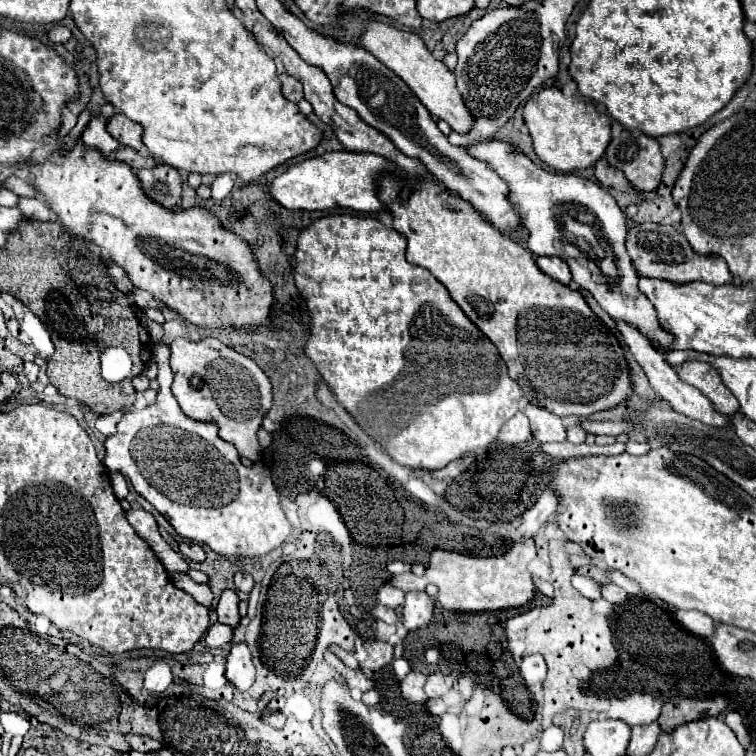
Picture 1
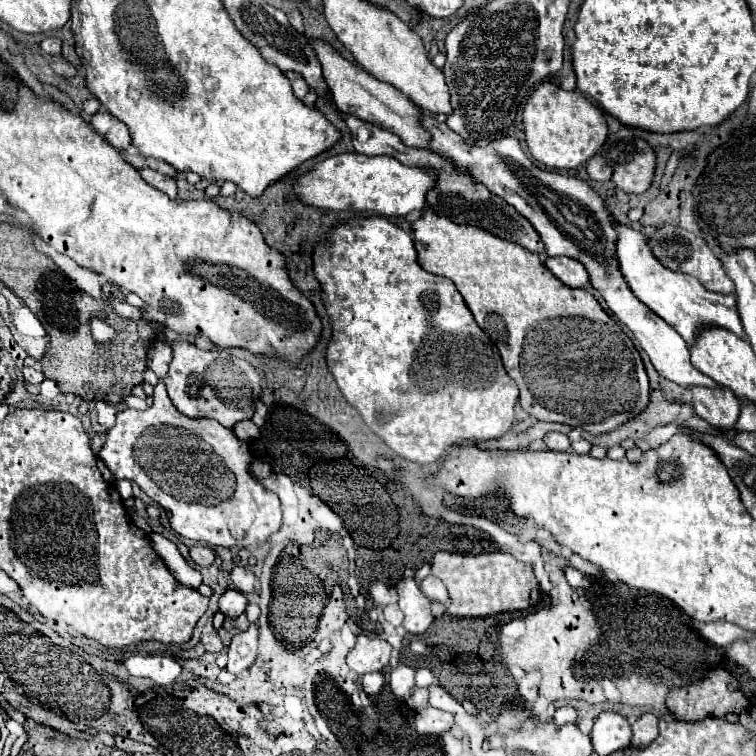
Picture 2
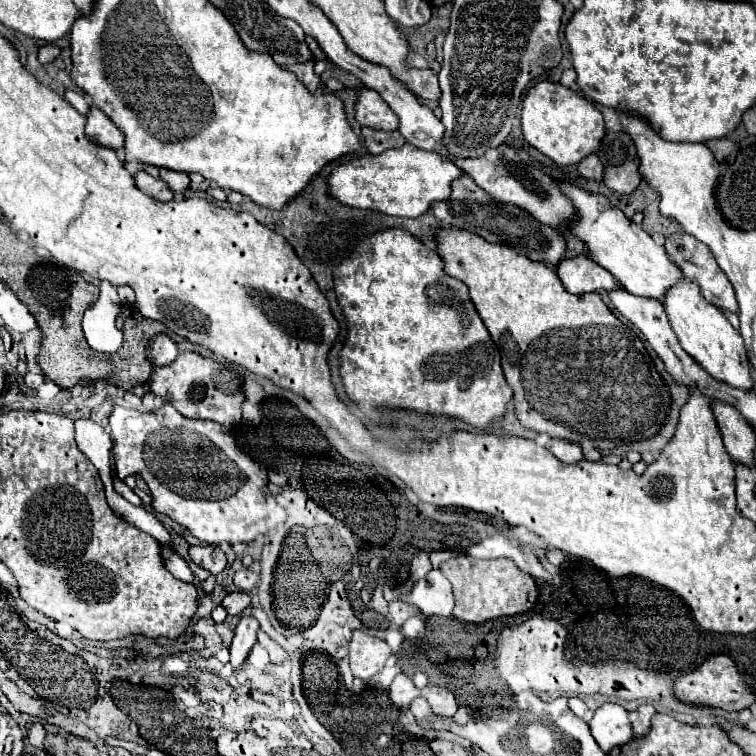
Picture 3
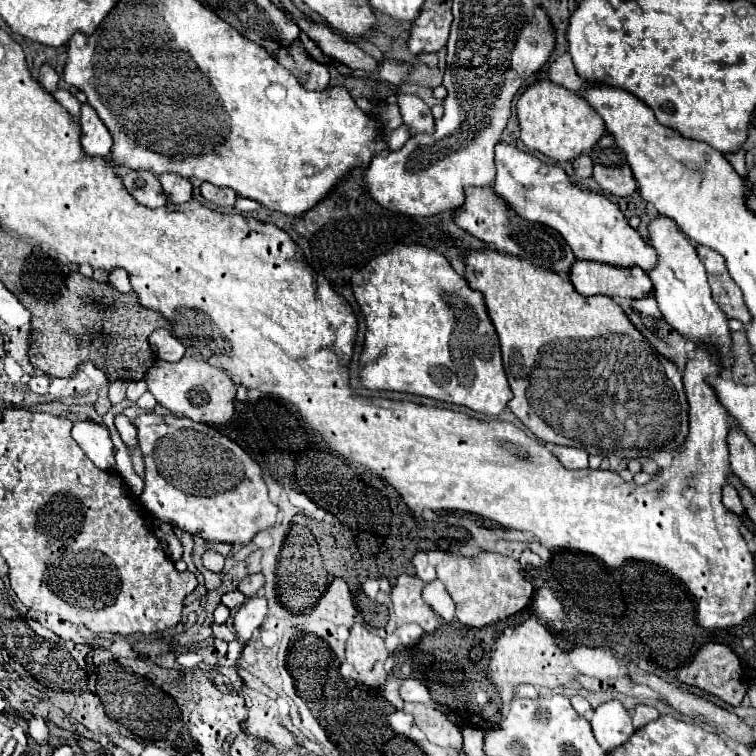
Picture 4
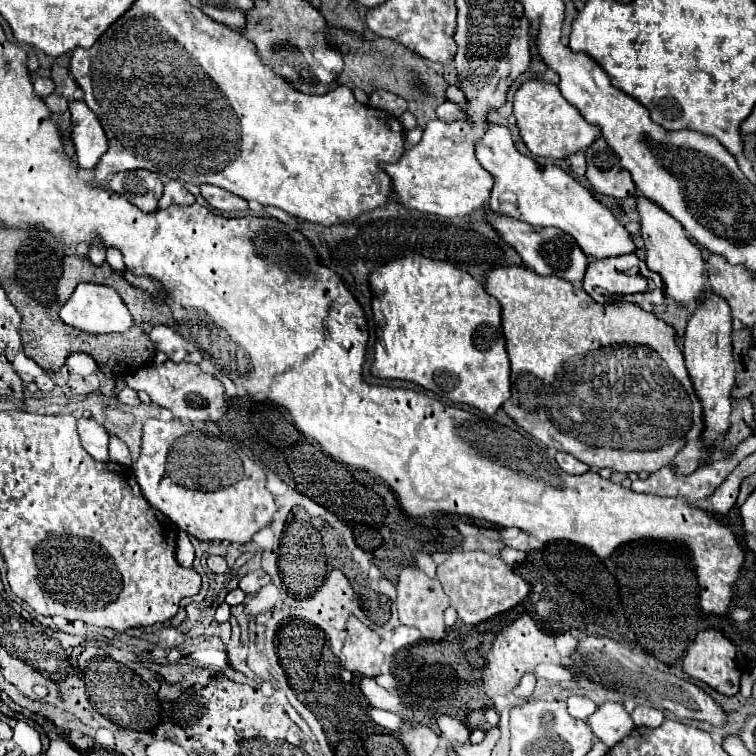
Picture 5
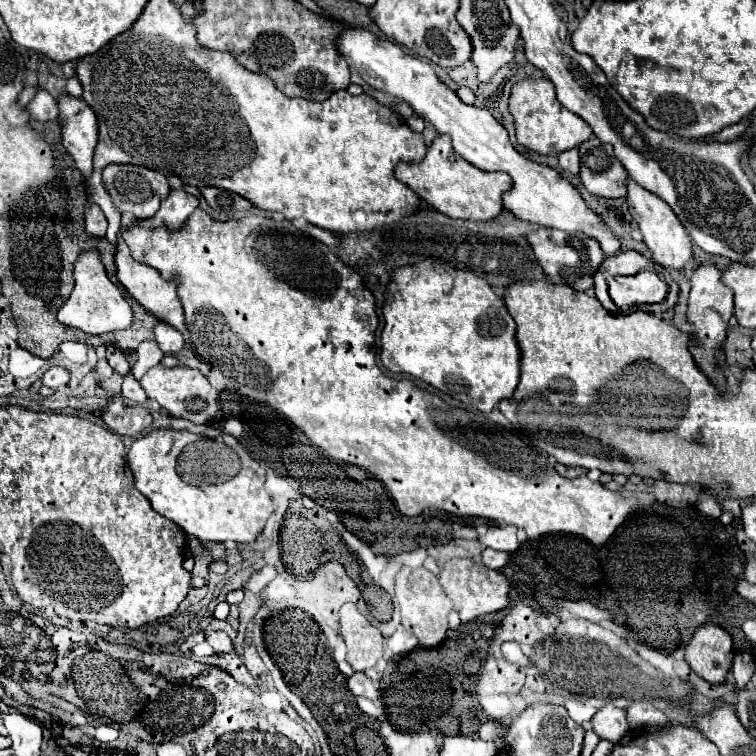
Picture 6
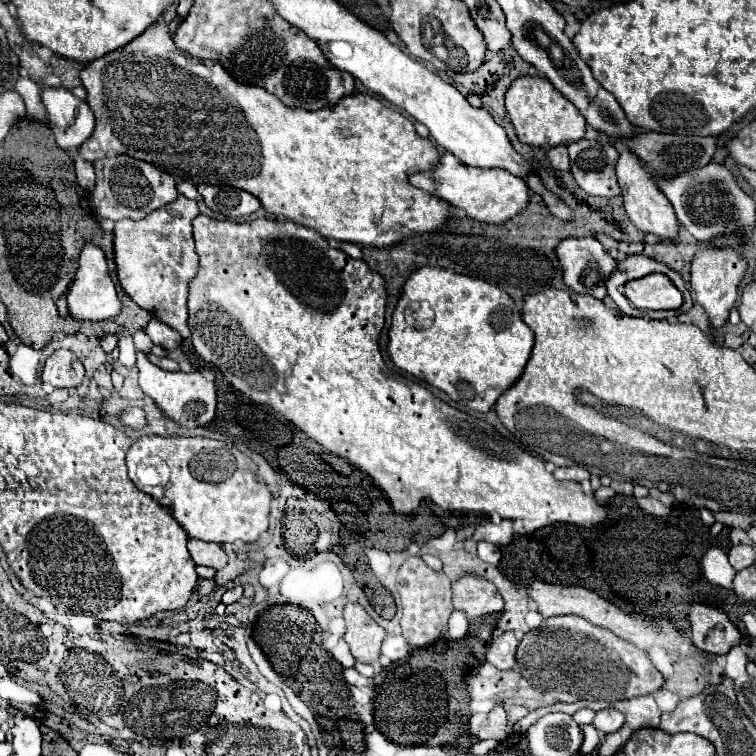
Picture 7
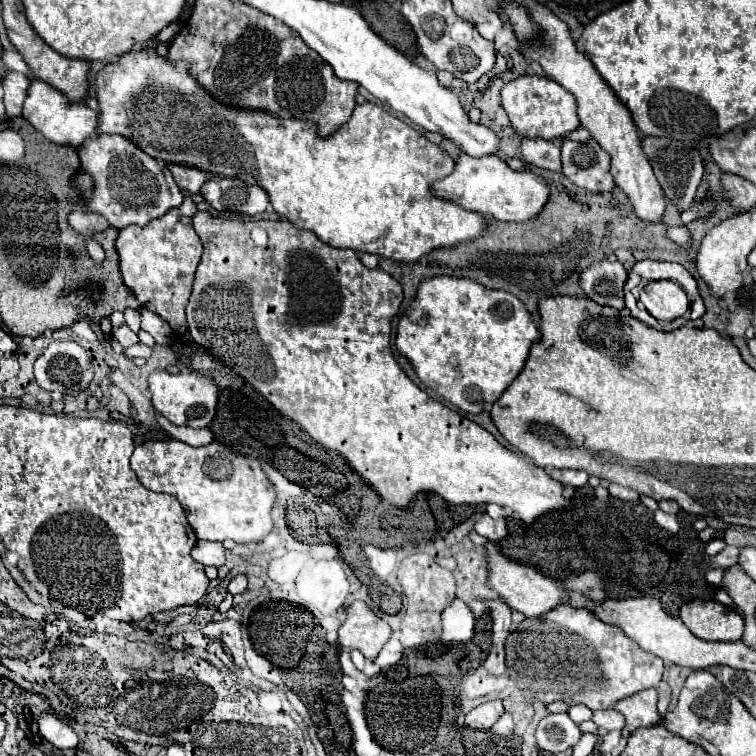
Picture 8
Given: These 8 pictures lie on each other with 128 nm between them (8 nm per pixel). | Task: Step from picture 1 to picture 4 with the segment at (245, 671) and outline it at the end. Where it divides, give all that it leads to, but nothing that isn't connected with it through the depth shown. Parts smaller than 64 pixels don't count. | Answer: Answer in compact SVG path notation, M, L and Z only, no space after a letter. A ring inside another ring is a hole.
M256 596L246 600L246 604L240 606L240 610L234 616L234 630L238 632L240 642L248 642L252 638L252 632L262 624L268 610L268 602L264 596Z

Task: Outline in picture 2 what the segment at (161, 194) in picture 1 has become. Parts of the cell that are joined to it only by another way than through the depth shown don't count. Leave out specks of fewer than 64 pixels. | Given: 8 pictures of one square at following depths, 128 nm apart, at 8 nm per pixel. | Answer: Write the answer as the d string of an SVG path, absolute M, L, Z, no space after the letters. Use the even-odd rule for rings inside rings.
M142 168L140 176L146 180L146 184L150 184L156 190L164 192L168 198L176 198L176 182L172 178L164 176L164 174L158 174L158 172L150 170L150 168Z

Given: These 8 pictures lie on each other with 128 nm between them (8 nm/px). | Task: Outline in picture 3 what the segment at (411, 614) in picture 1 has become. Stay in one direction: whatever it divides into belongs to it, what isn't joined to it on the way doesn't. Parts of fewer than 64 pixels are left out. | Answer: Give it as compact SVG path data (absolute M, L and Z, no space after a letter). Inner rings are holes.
M410 618L404 624L404 636L408 638L420 638L424 634L424 622L420 618Z

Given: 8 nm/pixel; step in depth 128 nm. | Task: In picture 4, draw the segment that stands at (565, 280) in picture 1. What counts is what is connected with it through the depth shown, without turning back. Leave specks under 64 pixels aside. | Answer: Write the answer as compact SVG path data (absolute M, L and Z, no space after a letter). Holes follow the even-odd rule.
M580 262L582 266L574 266L570 270L570 280L574 288L582 296L604 294L604 296L626 296L626 298L642 298L654 292L650 278L642 268L632 268L632 272L622 272L622 268L610 268L610 264L586 266L588 262ZM630 274L638 280L632 286Z

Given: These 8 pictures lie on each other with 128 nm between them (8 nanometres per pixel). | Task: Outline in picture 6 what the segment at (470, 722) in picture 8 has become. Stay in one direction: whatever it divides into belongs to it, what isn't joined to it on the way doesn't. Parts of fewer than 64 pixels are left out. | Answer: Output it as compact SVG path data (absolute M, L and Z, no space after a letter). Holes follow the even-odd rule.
M486 720L486 722L480 724L478 734L480 734L482 740L492 740L492 742L496 742L500 736L506 734L506 728L504 728L502 722L498 722L498 720Z

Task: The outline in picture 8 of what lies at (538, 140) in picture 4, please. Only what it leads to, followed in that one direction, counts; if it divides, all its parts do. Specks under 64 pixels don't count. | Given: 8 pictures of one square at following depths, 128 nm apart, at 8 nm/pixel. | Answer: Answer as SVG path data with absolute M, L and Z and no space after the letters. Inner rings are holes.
M520 76L502 88L502 108L506 110L512 128L524 138L554 140L580 126L578 102L558 82L546 76Z

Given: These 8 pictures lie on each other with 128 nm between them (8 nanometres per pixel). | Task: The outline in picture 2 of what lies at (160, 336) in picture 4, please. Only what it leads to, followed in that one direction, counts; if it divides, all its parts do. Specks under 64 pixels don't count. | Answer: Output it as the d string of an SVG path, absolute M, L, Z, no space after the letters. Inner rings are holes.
M156 340L154 348L152 348L152 354L150 354L150 368L154 368L156 374L160 378L164 378L170 360L172 360L172 348L170 348L170 344L162 342L162 340Z

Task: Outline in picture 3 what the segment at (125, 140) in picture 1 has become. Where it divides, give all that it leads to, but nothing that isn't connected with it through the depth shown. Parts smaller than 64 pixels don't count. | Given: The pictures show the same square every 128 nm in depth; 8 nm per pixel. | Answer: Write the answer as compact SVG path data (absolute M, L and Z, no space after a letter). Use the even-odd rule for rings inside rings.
M96 106L90 108L88 112L88 122L86 122L86 136L102 146L102 148L112 148L112 150L120 150L124 144L124 134L114 126L114 122L104 116L104 112Z

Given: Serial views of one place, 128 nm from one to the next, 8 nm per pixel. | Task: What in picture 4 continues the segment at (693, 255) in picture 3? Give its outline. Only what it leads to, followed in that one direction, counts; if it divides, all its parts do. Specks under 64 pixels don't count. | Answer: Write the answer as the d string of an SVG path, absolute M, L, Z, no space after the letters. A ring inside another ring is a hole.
M696 246L698 256L706 266L708 272L708 284L712 288L712 298L718 302L722 312L726 312L728 318L736 318L744 324L750 322L750 310L746 308L742 290L734 280L730 278L730 272L726 272L726 260L722 260L722 254L706 248L706 246Z

